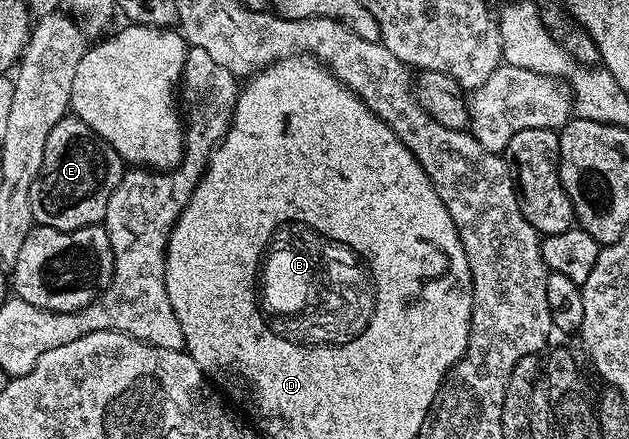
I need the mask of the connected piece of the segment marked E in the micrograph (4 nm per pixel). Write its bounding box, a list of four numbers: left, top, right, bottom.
[29,116,125,230]

